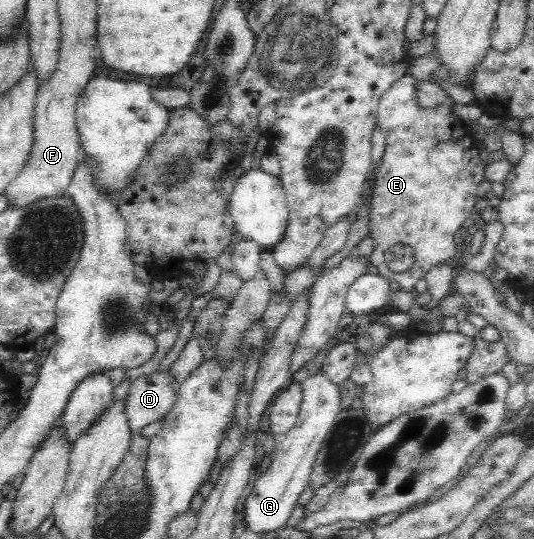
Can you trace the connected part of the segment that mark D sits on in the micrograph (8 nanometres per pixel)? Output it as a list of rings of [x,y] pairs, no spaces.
[[[156,371],[131,382],[122,408],[129,426],[129,441],[169,413],[175,403],[173,387],[168,372]]]

